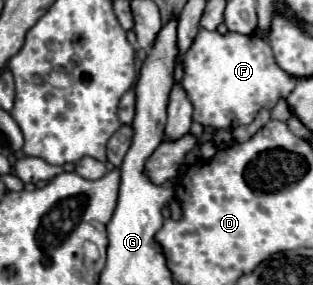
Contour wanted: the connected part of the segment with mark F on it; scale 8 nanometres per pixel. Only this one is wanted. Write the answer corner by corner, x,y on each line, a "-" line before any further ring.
200,28
182,64
182,88
194,106
194,120
212,128
250,124
260,108
272,108
280,98
286,98
296,84
292,76
276,66
268,42
258,36
220,34

